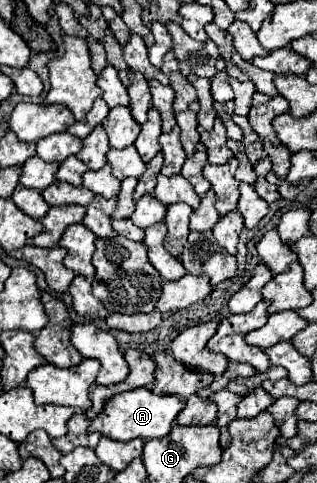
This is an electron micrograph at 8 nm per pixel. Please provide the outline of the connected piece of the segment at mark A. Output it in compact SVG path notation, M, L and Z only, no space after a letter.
M138 387L126 393L120 393L118 397L110 397L110 401L106 401L100 417L94 417L90 421L88 431L100 431L102 435L114 439L114 441L132 441L136 437L148 441L148 439L156 439L156 437L164 437L170 433L176 415L180 413L182 405L186 403L184 397L178 395L156 395L146 387Z

